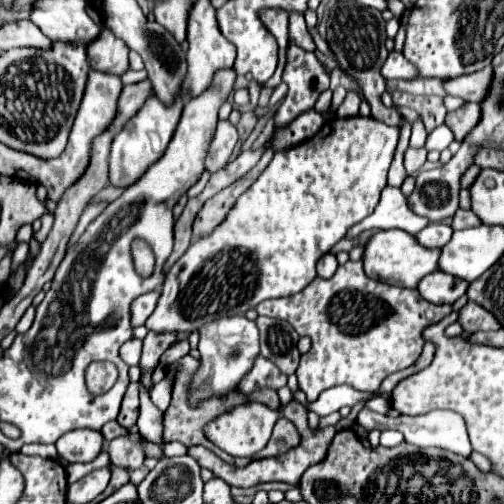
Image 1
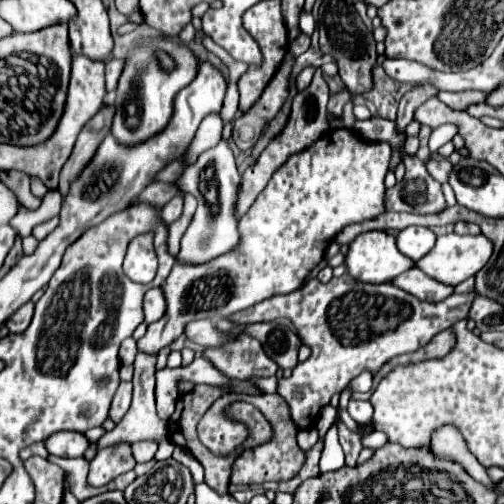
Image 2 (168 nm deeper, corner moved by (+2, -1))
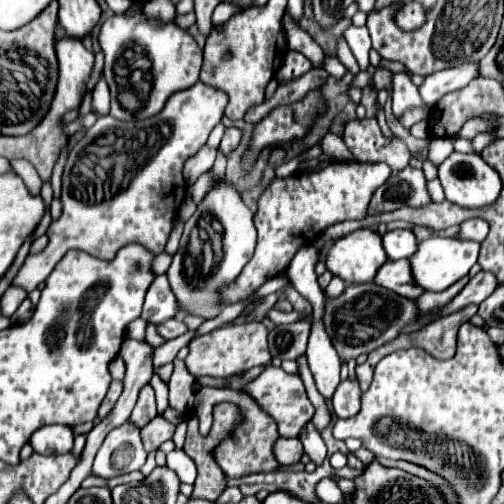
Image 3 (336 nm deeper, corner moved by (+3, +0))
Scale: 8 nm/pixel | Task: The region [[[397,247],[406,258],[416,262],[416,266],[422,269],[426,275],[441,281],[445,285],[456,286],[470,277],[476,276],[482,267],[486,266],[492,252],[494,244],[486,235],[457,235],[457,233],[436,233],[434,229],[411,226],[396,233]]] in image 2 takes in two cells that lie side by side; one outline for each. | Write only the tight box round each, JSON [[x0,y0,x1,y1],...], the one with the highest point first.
[[396,226,438,262],[416,232,494,286]]

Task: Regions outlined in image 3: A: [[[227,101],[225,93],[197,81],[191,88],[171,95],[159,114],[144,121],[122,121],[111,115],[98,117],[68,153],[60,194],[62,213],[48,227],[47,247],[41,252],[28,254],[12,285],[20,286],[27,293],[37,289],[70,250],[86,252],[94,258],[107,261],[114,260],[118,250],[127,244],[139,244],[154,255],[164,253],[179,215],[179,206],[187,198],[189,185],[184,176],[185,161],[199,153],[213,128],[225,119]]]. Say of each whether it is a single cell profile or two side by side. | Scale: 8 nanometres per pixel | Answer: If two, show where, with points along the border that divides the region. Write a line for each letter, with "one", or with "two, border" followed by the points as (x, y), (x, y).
A: one

